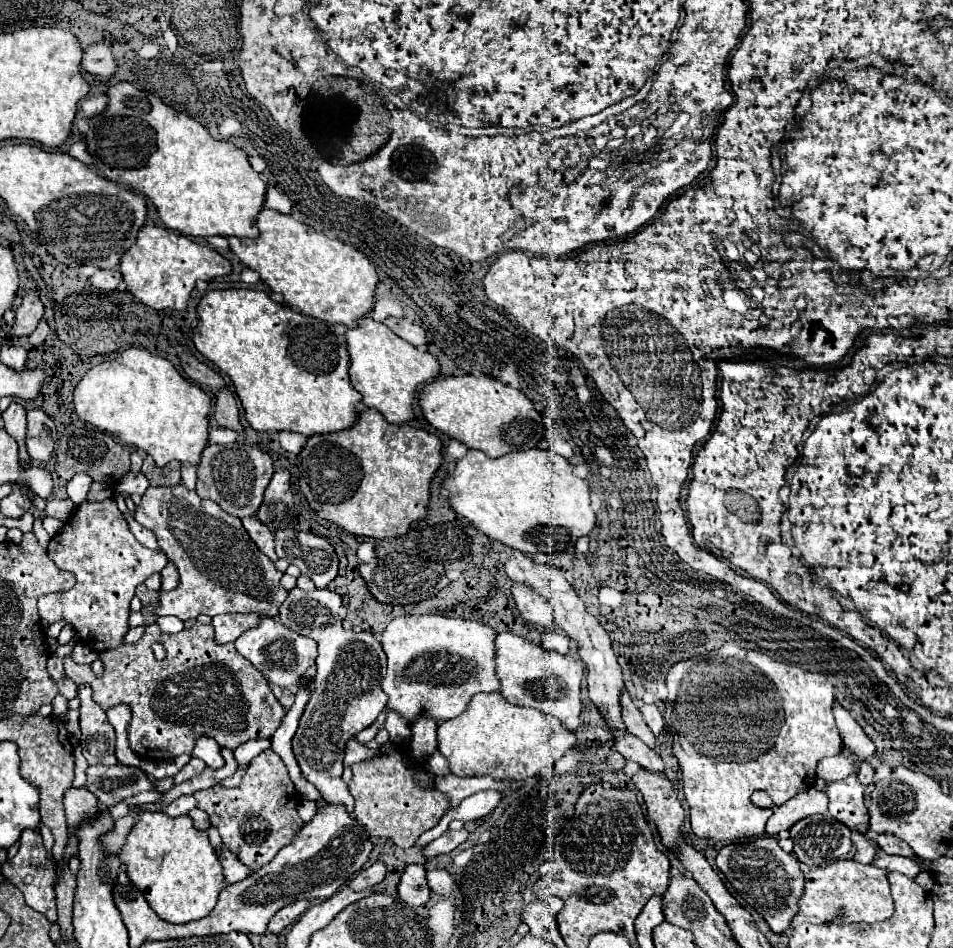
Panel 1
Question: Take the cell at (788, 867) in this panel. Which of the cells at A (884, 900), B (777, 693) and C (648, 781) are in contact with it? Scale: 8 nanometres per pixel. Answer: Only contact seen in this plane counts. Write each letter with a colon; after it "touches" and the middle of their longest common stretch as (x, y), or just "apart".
A: touches (798, 899)
B: touches (747, 838)
C: apart

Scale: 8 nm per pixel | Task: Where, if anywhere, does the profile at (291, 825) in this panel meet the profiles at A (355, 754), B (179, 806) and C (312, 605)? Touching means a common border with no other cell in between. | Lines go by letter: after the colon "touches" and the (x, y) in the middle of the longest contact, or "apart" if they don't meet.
A: apart
B: touches (195, 800)
C: touches (287, 771)

